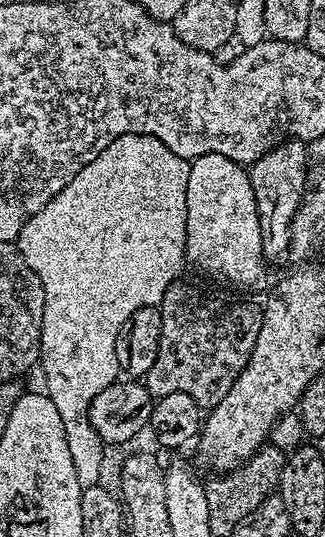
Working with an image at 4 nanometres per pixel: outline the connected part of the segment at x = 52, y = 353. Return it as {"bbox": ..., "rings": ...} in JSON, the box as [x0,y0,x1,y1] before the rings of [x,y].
{"bbox":[18,136,190,487],"rings":[[[118,136],[46,208],[22,228],[18,245],[26,264],[42,280],[46,296],[42,316],[39,369],[44,369],[44,386],[54,400],[66,432],[66,444],[74,460],[74,473],[81,487],[99,486],[104,474],[106,444],[94,432],[88,419],[90,404],[102,388],[121,377],[118,364],[118,332],[138,308],[159,307],[166,288],[186,270],[186,184],[190,180],[189,159],[178,156],[154,136]]]}

